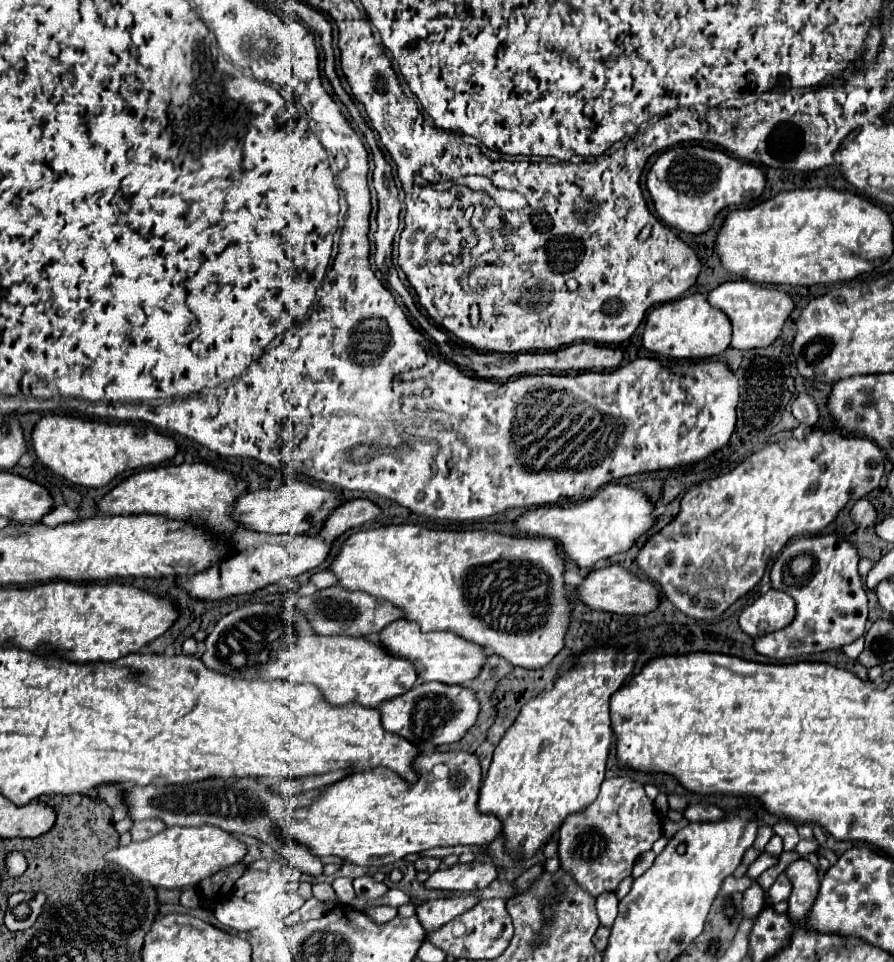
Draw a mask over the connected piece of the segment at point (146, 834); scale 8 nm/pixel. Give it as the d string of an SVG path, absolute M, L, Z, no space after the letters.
M140 820L140 822L134 822L130 834L132 834L132 840L146 840L146 838L152 838L154 834L166 830L166 824L162 820Z

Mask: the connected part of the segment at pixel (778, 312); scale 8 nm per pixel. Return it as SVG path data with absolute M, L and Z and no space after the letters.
M746 280L724 282L716 286L712 292L708 292L706 298L714 308L722 310L730 318L730 324L732 324L732 344L730 346L738 350L770 346L780 336L780 330L794 308L786 292L764 288L760 284L752 284Z

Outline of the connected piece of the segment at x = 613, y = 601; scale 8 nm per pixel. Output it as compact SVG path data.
M606 566L588 572L580 586L574 590L574 600L586 604L592 610L608 610L614 614L648 614L658 606L658 592L648 580L638 580L622 566Z

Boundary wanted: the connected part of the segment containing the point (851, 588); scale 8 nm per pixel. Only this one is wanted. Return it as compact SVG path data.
M834 534L798 538L790 542L774 560L770 578L772 588L784 590L794 598L796 616L786 628L758 638L754 644L756 652L768 658L784 660L800 654L842 648L864 634L868 598L858 576L858 552L850 542Z

